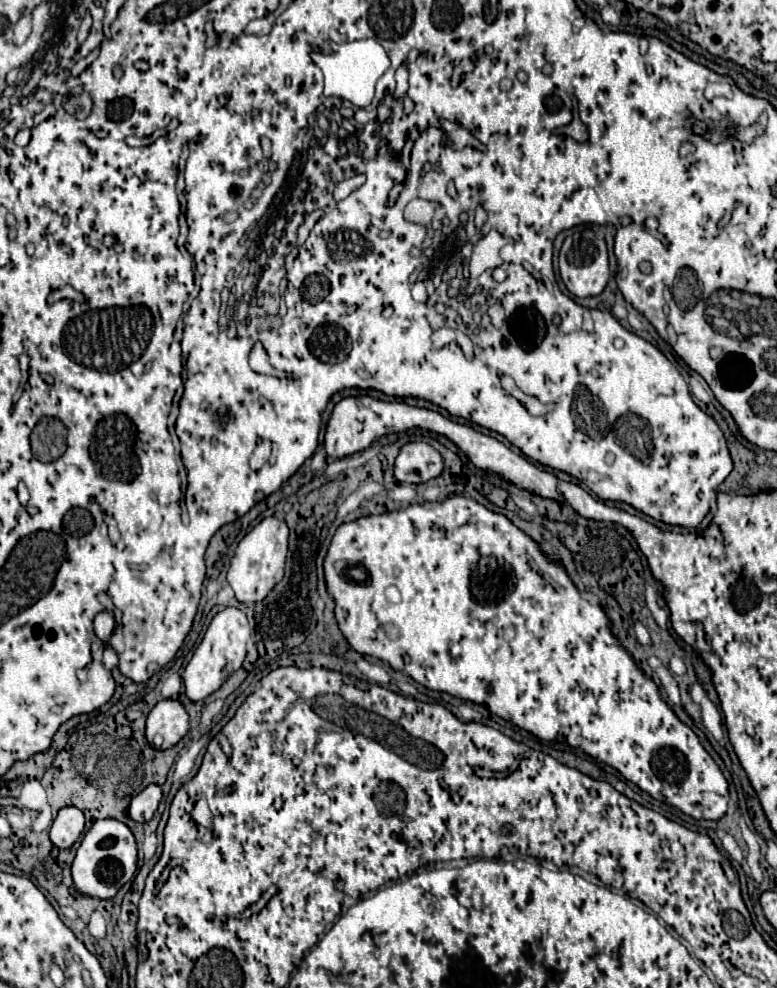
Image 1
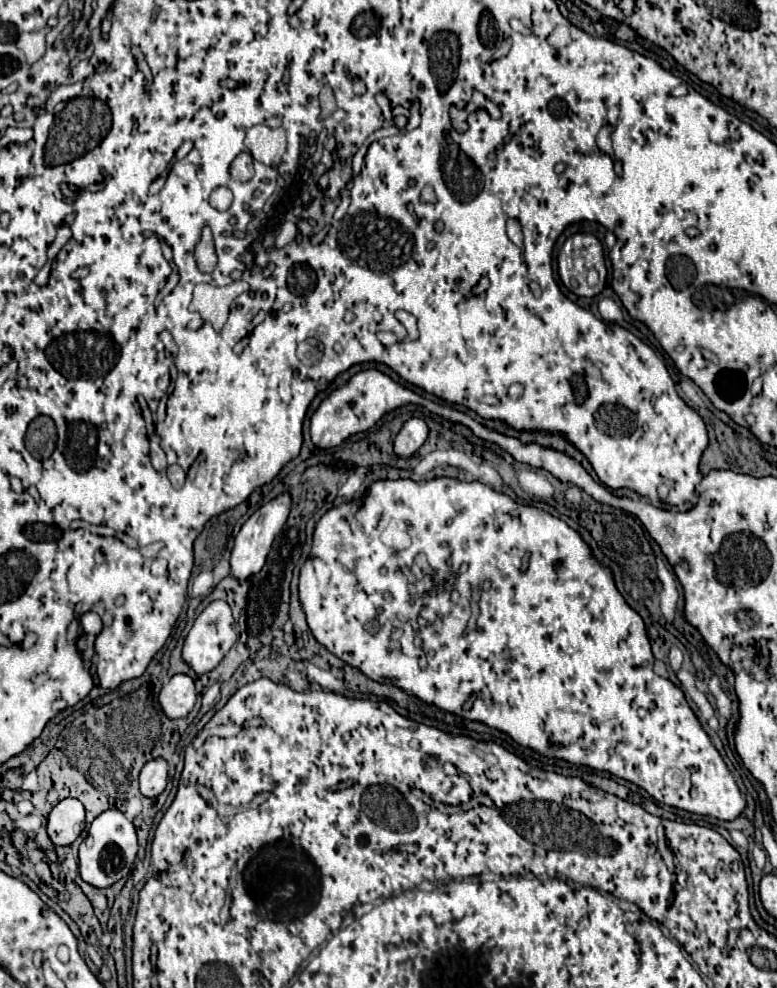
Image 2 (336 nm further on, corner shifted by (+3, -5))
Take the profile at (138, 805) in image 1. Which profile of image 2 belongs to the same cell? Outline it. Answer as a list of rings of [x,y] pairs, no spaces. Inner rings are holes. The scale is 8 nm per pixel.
[[[151,759],[149,763],[145,763],[139,775],[139,785],[145,797],[157,797],[159,793],[163,793],[167,785],[167,761]]]

